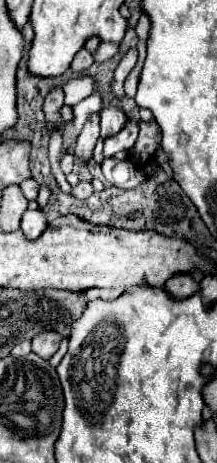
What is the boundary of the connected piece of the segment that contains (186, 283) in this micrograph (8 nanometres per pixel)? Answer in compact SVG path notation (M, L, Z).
M176 274L176 278L170 278L164 284L164 290L172 294L172 298L188 298L198 292L198 282L190 274Z

